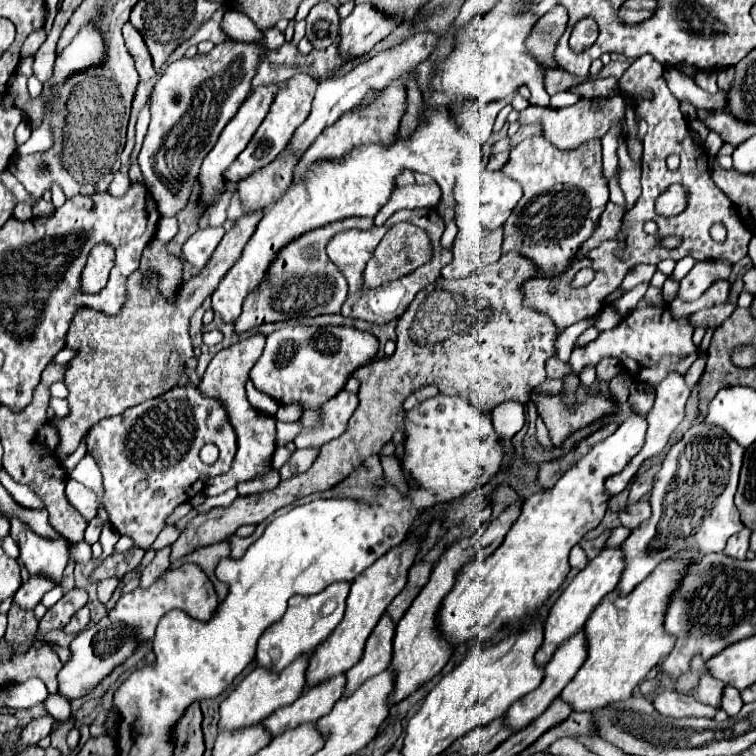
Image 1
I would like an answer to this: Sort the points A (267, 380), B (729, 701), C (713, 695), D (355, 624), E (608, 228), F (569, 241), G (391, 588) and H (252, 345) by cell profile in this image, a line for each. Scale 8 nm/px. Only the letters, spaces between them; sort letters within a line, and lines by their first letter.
A
B
C
D G
E
F
H

